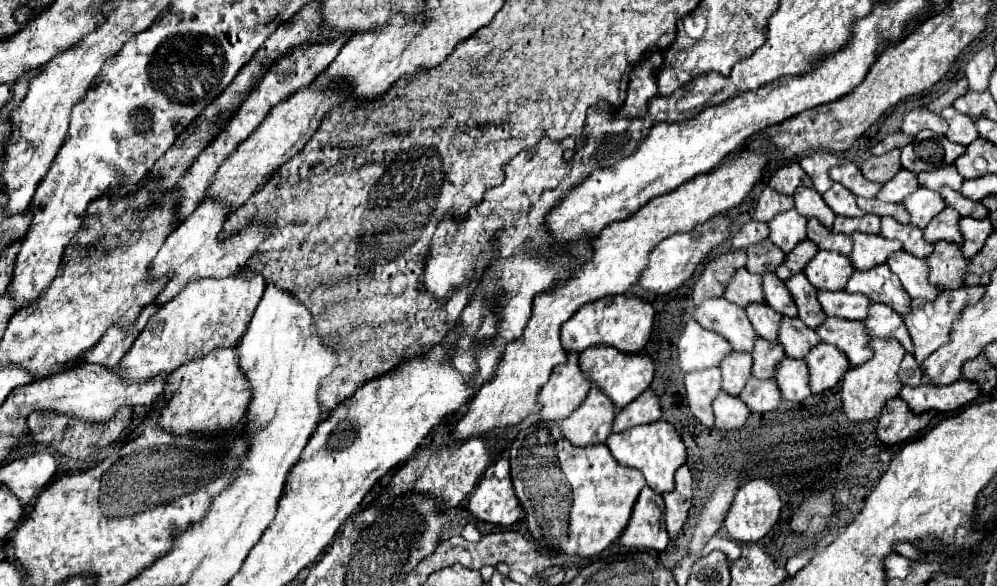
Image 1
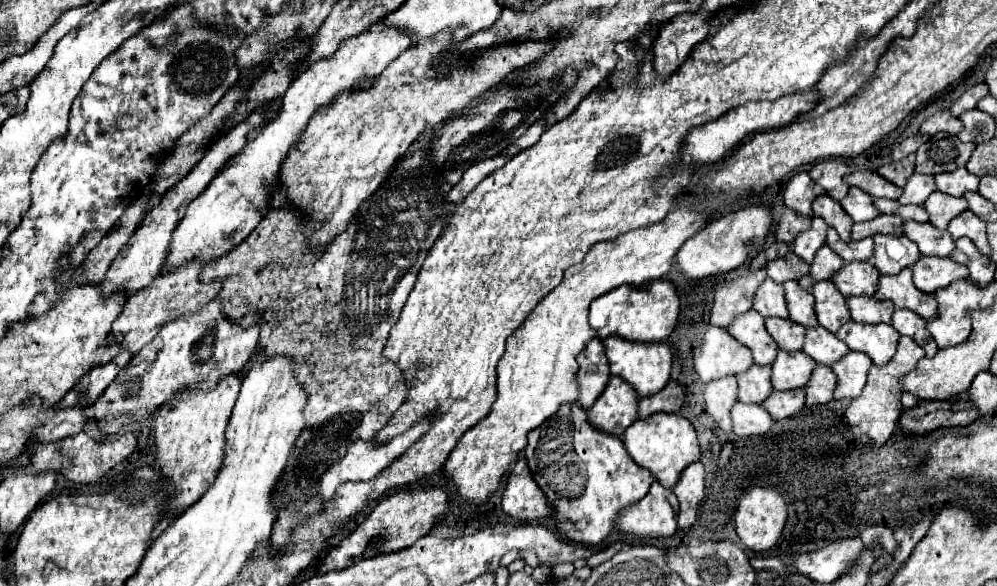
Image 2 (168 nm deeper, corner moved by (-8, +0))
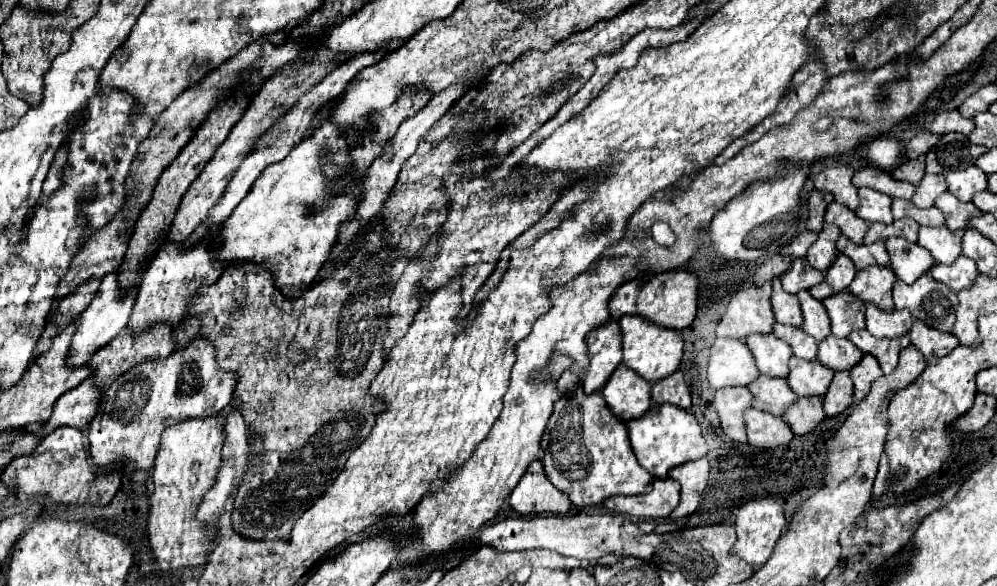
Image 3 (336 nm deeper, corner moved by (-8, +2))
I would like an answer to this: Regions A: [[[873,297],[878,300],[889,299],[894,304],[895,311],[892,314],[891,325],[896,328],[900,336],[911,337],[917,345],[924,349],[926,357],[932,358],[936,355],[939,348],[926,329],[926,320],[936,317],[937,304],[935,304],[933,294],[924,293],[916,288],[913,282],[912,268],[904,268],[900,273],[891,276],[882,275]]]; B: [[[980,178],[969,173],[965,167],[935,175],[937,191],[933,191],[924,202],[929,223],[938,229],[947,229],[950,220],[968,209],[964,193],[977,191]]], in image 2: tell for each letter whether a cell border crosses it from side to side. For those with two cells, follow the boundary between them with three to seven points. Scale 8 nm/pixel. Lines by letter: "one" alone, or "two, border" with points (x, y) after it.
A: two, border (895, 308), (907, 308), (925, 320)
B: two, border (937, 190), (939, 189), (954, 196), (962, 196)

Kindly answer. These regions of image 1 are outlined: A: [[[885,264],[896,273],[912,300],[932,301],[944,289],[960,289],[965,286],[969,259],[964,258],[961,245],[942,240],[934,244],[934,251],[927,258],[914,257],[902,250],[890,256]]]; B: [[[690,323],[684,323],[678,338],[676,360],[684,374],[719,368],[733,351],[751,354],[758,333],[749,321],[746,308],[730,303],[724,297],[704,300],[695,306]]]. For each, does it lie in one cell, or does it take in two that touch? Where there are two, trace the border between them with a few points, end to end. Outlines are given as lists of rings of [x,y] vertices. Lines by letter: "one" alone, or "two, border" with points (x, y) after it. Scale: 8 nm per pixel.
A: two, border (926, 258), (928, 278), (942, 290)
B: two, border (691, 318), (704, 328), (717, 332), (733, 350)

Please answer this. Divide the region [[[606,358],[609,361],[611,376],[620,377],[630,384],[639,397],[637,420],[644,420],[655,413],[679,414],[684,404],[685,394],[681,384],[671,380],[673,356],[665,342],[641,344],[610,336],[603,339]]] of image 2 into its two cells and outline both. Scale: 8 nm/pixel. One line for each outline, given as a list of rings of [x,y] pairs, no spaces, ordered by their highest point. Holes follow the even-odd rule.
[[[610,336],[603,339],[606,358],[609,361],[611,376],[620,377],[630,384],[637,397],[649,397],[659,393],[671,380],[673,356],[670,346],[665,342],[641,344],[621,340],[621,337]]]
[[[669,380],[664,389],[649,397],[639,398],[637,420],[644,420],[655,413],[679,414],[685,394],[681,384]]]

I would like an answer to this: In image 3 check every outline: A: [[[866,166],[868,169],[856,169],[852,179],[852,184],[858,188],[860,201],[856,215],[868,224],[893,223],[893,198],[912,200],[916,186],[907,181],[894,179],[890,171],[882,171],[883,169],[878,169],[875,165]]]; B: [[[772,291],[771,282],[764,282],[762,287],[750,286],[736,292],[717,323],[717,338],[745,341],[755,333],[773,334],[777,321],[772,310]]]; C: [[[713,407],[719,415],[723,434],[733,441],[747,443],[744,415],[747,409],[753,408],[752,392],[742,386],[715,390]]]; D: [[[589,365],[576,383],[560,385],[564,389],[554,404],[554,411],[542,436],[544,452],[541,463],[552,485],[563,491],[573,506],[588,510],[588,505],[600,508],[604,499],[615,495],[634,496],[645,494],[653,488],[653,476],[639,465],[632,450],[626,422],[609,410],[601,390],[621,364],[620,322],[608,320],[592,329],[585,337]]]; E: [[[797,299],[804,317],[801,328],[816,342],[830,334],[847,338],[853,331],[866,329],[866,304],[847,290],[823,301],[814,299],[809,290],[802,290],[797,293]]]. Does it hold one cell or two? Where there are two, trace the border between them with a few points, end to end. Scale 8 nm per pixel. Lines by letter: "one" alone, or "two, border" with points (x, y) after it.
A: two, border (858, 188), (873, 188), (892, 198)
B: one
C: one
D: two, border (580, 379), (582, 388), (587, 393), (600, 390)
E: two, border (822, 301), (830, 321), (831, 333)

